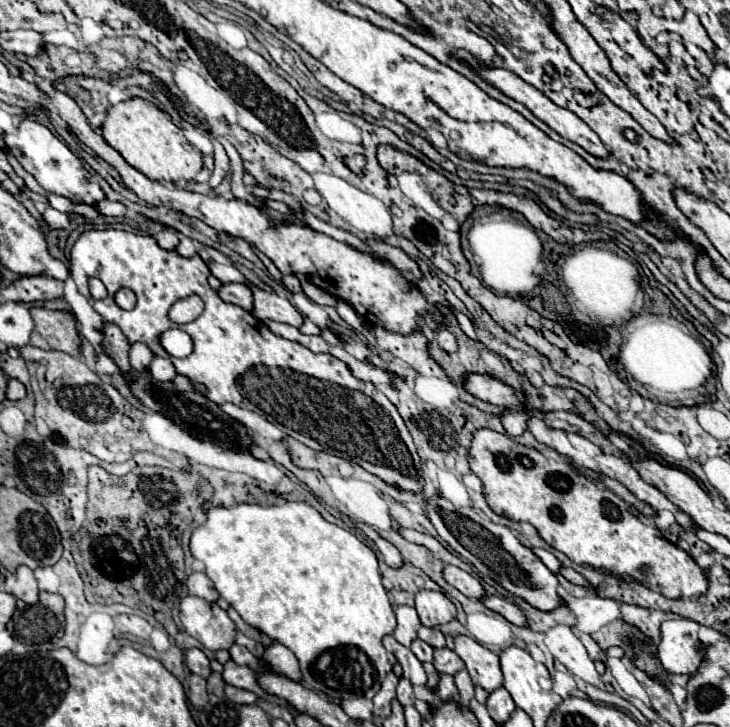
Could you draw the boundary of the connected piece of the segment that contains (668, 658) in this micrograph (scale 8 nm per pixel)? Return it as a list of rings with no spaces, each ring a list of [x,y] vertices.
[[[682,617],[662,623],[658,659],[668,673],[692,675],[698,669],[702,663],[698,629],[698,623]]]

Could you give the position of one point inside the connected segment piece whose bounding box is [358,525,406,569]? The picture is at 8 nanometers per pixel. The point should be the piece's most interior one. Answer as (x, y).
(392, 556)

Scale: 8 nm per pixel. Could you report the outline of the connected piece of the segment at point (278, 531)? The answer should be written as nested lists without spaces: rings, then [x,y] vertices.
[[[240,503],[228,509],[208,509],[206,523],[196,527],[190,537],[190,551],[204,563],[204,571],[216,591],[248,625],[286,645],[296,655],[304,687],[340,701],[356,697],[372,699],[378,693],[386,673],[397,663],[394,654],[382,645],[382,637],[394,631],[396,617],[382,587],[378,559],[354,533],[328,523],[308,503],[270,507]]]

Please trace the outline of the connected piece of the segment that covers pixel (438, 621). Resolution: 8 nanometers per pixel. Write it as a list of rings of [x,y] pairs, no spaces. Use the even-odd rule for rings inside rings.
[[[418,591],[416,611],[426,627],[438,627],[456,617],[454,603],[442,591]]]

